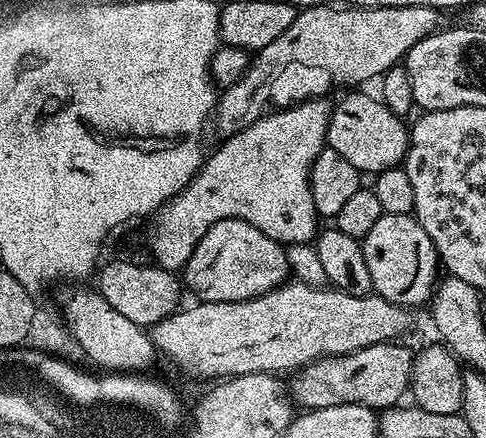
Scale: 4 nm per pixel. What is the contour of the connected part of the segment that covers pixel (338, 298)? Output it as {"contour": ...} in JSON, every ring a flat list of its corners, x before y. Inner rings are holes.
{"contour":[[288,281,285,282,283,285,279,287,273,288,272,291,266,292,264,295,260,295,256,298,246,299,246,300,234,300,230,301,229,303,209,303,203,301,196,301,193,307,185,306,183,309,177,309,172,312,171,315,168,316,167,319,164,320,162,324,162,330,164,330,164,347,162,343,162,351,169,355,170,358,173,359,174,362,177,363,178,366,181,367,182,370,185,371,188,375,197,375,200,379,210,379,209,381,221,381,226,380,231,376,238,376,244,374,262,374,264,372,271,372,271,373,281,373,280,371,288,371,287,373,295,372,297,369,306,366,307,363,313,363,315,359,323,359,325,355,345,355,346,353,354,353,358,349,366,349,370,345,374,345,375,343,383,343,385,341,392,341,395,340,397,337,400,337,400,334,403,333,404,330,408,327,408,315,409,312,397,305,397,303,387,303,383,297,378,294,371,294,371,295,351,295,350,293,346,293,345,291,338,291,333,289,331,286,325,285,323,287,311,287,310,285,306,285,305,283,299,281]]}

